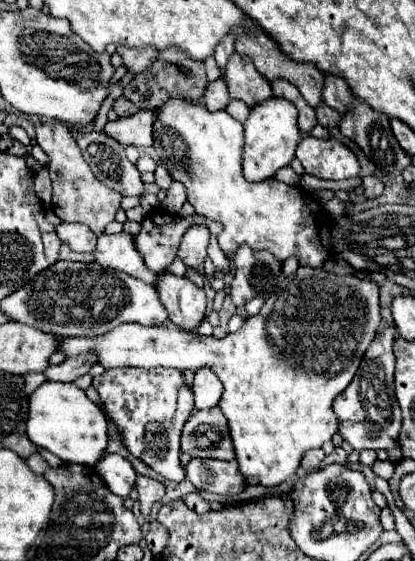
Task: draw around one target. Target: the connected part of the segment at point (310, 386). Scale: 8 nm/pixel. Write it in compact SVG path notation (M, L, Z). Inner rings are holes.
M299 267L291 277L283 277L283 281L277 285L277 289L269 295L269 299L265 301L263 309L255 315L255 317L249 317L243 325L243 329L239 329L237 333L229 333L225 335L223 339L215 339L215 337L205 337L205 335L199 335L195 331L179 331L179 327L145 327L145 325L139 325L139 323L123 323L119 327L115 327L113 331L109 331L107 335L95 335L95 337L87 337L87 339L59 339L57 337L57 343L59 343L59 351L65 355L65 357L71 357L71 355L81 355L81 353L93 353L97 355L97 363L101 363L105 369L113 369L113 367L143 367L143 369L151 369L151 367L175 367L175 369L193 369L197 371L199 367L213 367L213 371L219 375L225 391L223 391L218 406L223 411L223 415L227 417L227 425L229 425L229 435L233 439L233 449L235 449L235 459L239 463L239 473L243 475L243 479L257 479L259 485L263 487L275 487L287 479L291 479L303 459L303 455L309 451L309 449L319 449L323 447L325 443L331 443L333 435L337 433L337 415L333 411L333 401L337 395L341 395L347 385L351 383L353 375L357 373L359 369L359 363L363 359L363 353L365 349L369 347L369 343L373 341L375 333L377 333L377 327L379 327L379 287L371 281L359 281L355 279L353 275L335 275L335 273L327 273L325 269L311 269L311 267Z

